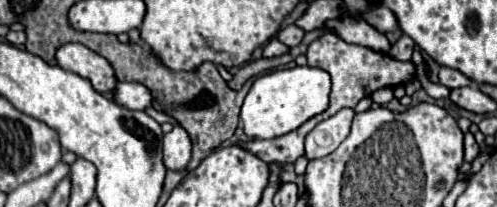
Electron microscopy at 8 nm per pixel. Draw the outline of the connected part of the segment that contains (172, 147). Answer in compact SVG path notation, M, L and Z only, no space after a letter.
M179 125L163 137L163 165L171 171L183 171L191 159L191 139Z

